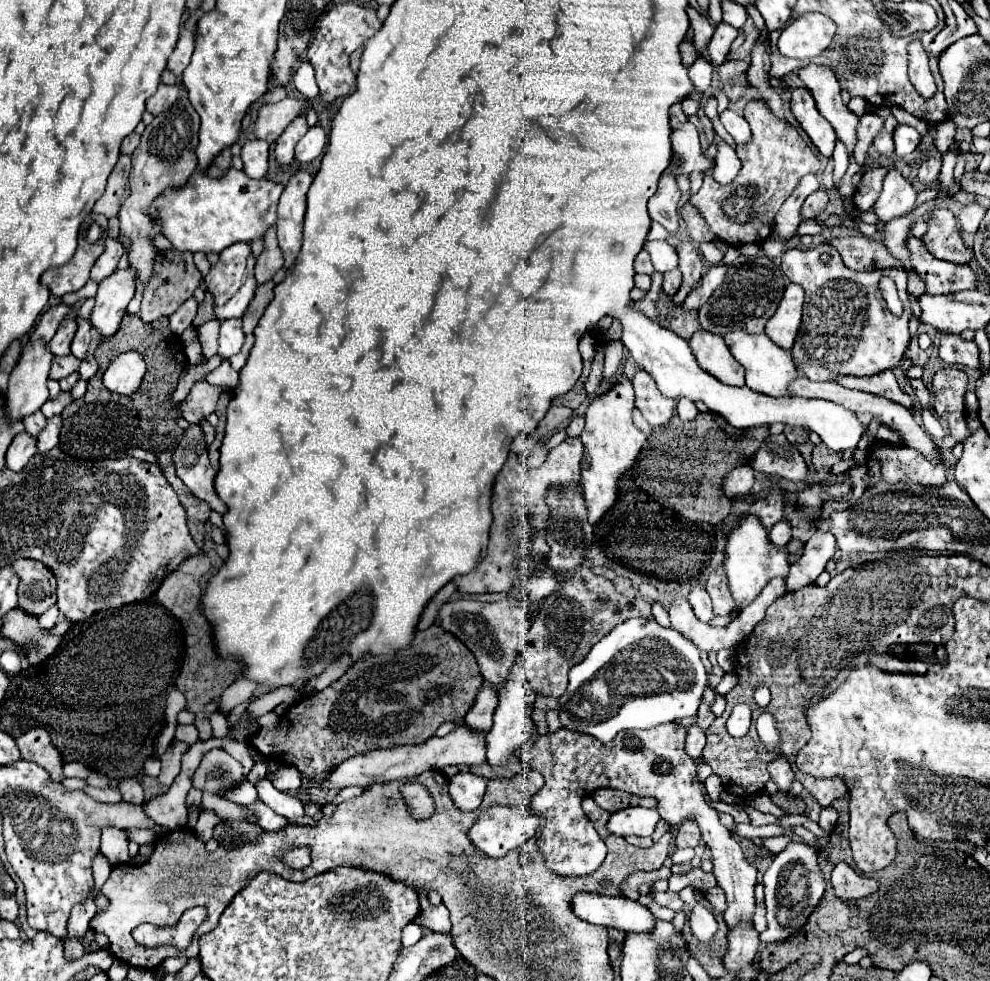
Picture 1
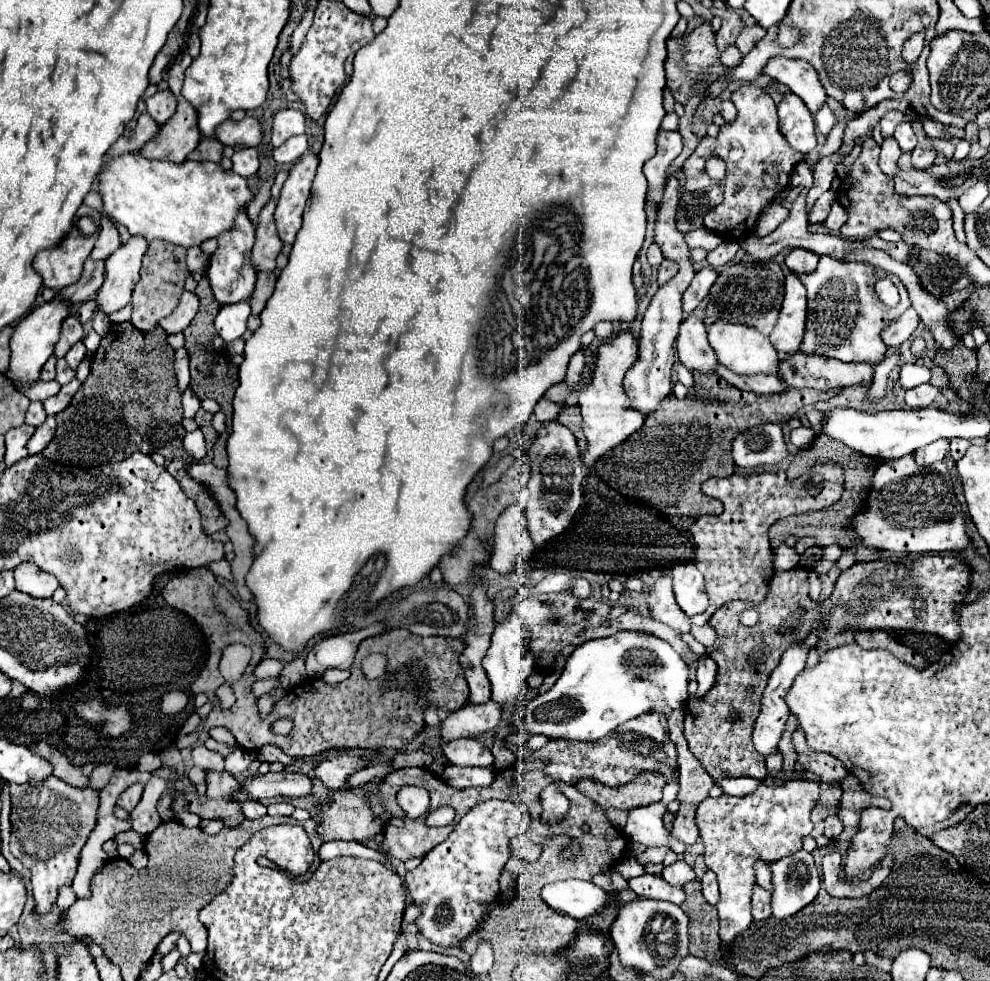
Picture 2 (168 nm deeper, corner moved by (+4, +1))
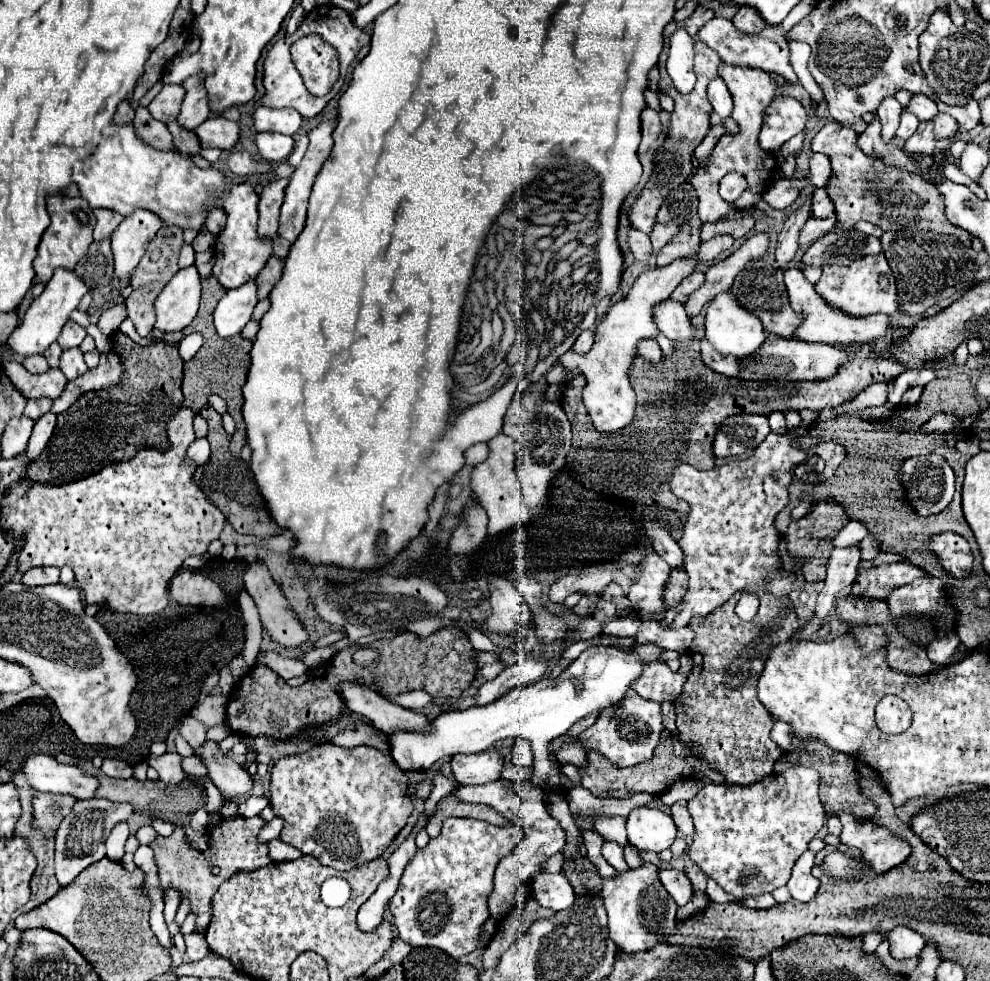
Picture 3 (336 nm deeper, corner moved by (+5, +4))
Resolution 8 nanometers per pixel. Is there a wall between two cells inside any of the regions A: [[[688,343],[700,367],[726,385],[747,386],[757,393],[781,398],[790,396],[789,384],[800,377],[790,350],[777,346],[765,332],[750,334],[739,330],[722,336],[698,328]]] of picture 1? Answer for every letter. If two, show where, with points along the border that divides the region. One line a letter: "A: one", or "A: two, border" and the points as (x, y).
A: two, border (723, 336), (722, 339), (729, 351), (744, 369), (744, 382), (746, 385)

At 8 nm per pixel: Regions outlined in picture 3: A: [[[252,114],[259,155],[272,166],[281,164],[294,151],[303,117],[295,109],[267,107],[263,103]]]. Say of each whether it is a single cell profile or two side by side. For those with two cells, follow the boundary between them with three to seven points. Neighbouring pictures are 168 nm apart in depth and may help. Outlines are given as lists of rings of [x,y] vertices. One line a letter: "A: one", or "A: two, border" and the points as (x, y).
A: two, border (257, 132), (280, 132), (295, 138)

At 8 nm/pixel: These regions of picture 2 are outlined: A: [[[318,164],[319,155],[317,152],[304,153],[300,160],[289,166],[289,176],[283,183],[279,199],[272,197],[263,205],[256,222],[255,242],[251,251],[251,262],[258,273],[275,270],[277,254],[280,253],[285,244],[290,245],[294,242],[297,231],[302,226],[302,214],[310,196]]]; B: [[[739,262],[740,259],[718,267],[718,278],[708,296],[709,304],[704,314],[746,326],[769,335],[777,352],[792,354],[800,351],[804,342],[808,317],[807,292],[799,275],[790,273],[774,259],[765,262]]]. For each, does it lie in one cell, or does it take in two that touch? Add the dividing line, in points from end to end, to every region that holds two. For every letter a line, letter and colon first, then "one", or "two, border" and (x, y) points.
A: two, border (278, 199), (273, 213), (273, 220), (278, 238), (284, 244)
B: two, border (787, 272), (783, 280), (783, 298), (778, 318), (769, 335)

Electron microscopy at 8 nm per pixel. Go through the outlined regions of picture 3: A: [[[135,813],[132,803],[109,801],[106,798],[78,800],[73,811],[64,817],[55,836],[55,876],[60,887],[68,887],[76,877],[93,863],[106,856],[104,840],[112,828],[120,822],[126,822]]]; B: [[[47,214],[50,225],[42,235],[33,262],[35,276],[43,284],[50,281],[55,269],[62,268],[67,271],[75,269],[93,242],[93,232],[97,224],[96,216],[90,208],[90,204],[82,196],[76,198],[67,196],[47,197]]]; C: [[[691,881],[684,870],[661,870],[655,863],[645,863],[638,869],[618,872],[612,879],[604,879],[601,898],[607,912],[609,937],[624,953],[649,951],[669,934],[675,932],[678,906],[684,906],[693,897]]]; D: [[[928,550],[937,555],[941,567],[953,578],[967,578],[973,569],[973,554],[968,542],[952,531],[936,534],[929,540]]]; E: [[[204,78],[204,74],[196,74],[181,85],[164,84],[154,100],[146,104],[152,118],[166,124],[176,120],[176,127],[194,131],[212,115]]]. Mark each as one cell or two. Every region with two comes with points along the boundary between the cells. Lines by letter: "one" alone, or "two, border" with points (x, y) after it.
A: one
B: one
C: two, border (661, 870), (657, 874), (659, 882), (679, 905)
D: one
E: two, border (181, 85), (184, 95), (176, 119)

